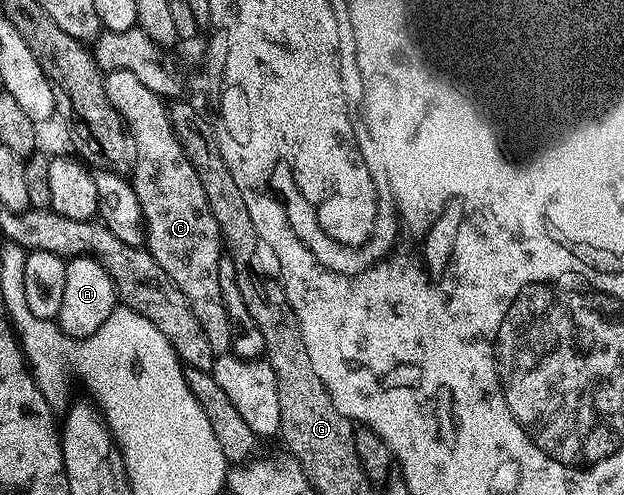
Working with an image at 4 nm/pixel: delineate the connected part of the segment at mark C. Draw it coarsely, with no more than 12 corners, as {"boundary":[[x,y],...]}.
{"boundary":[[105,73],[132,137],[144,247],[215,356],[232,330],[224,249],[163,97]]}

